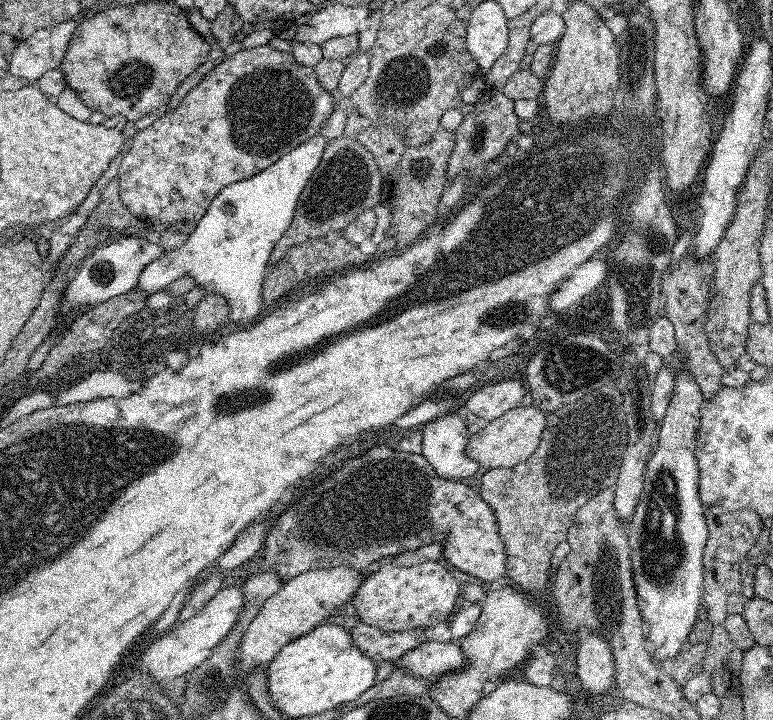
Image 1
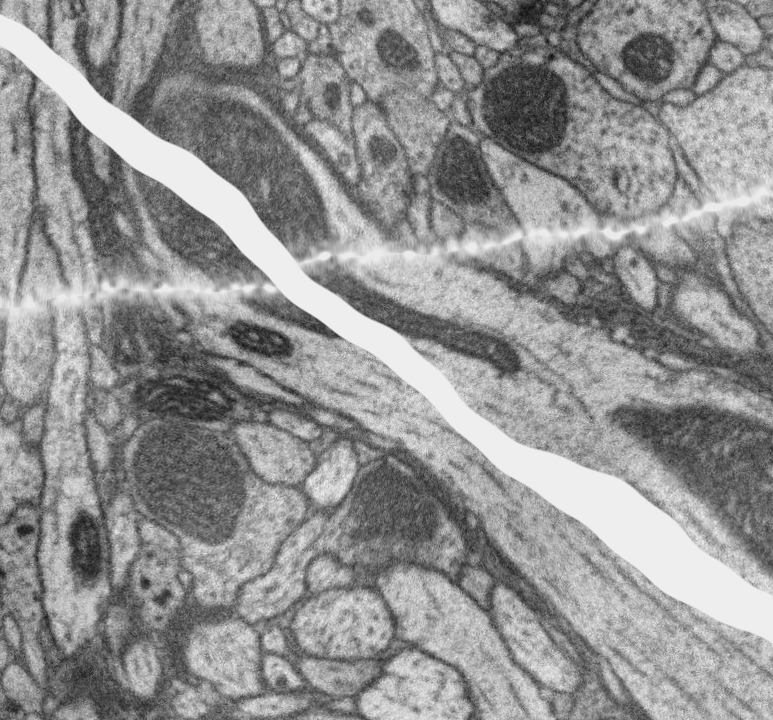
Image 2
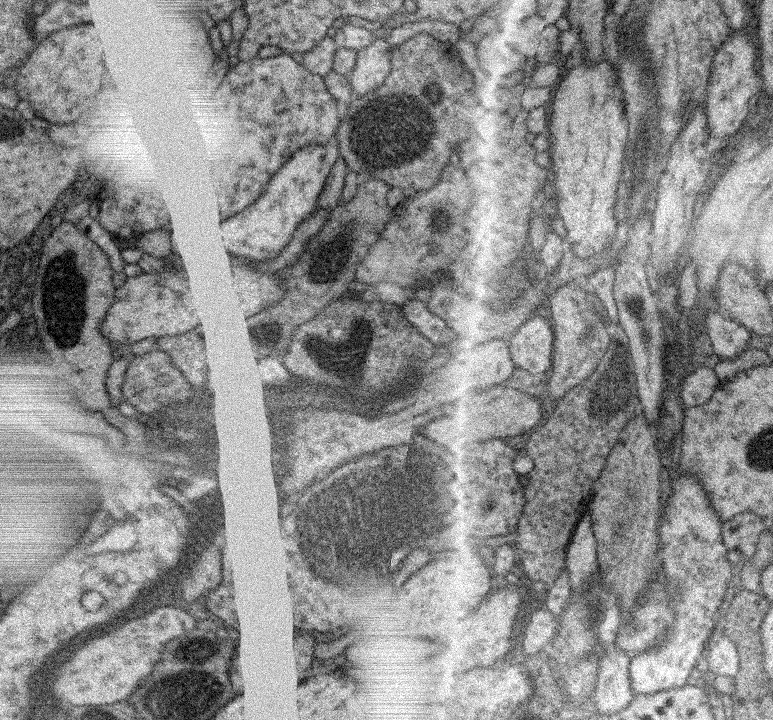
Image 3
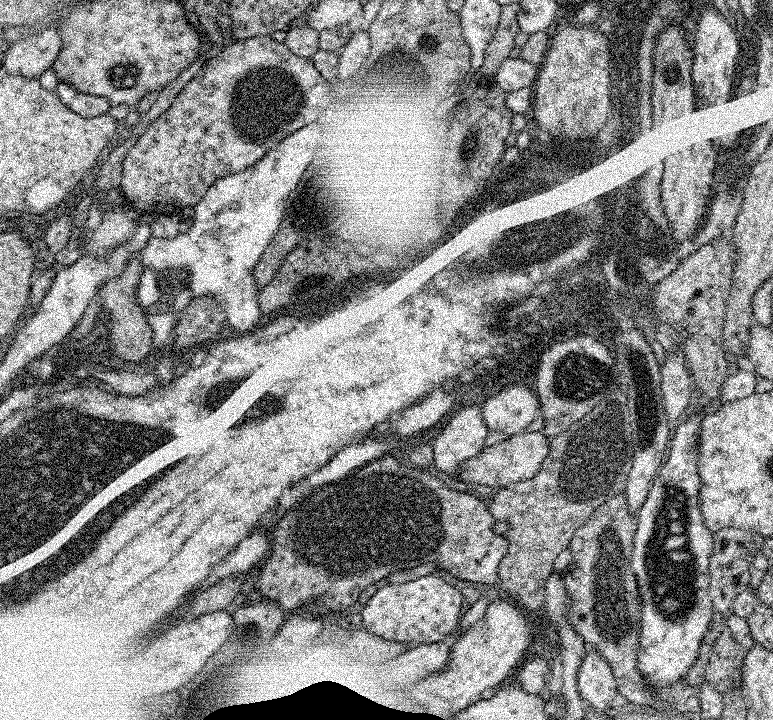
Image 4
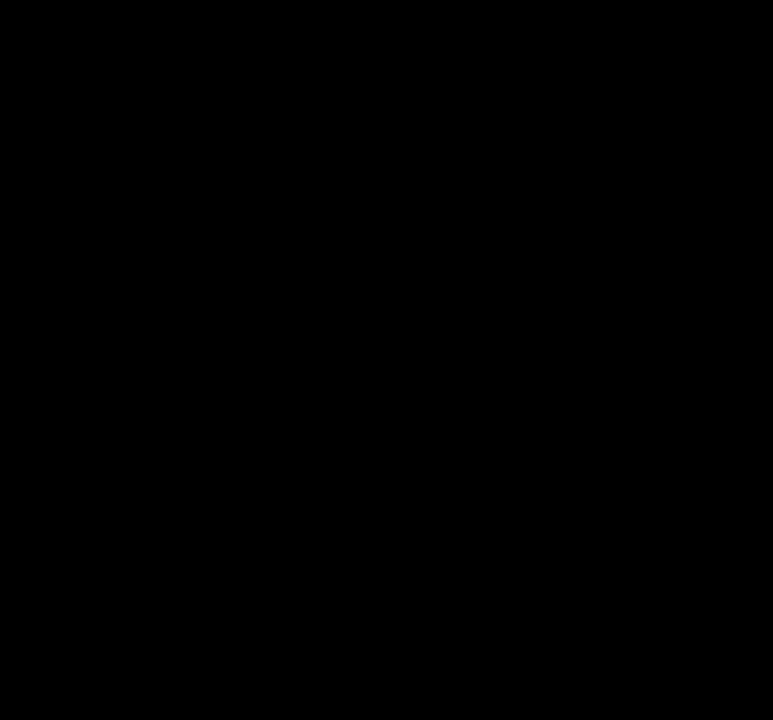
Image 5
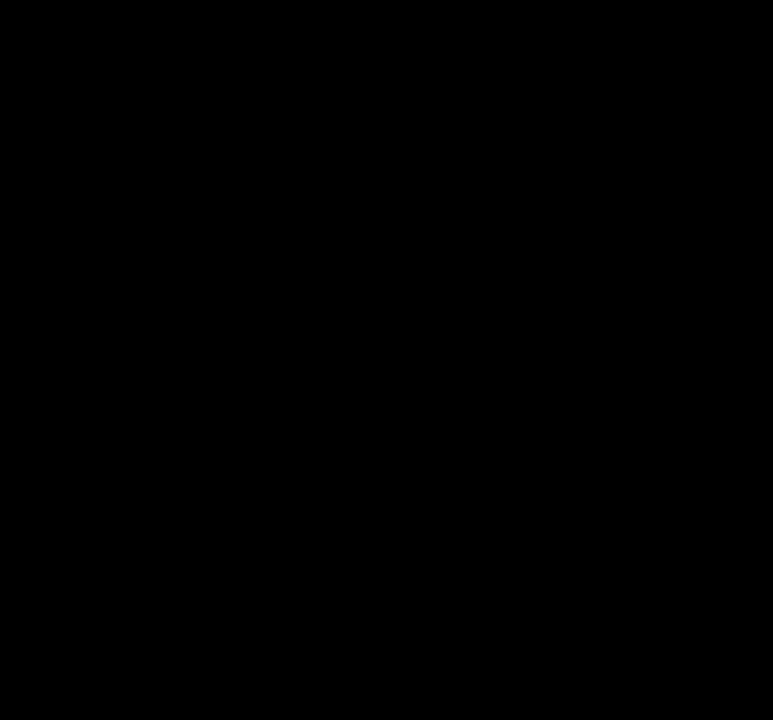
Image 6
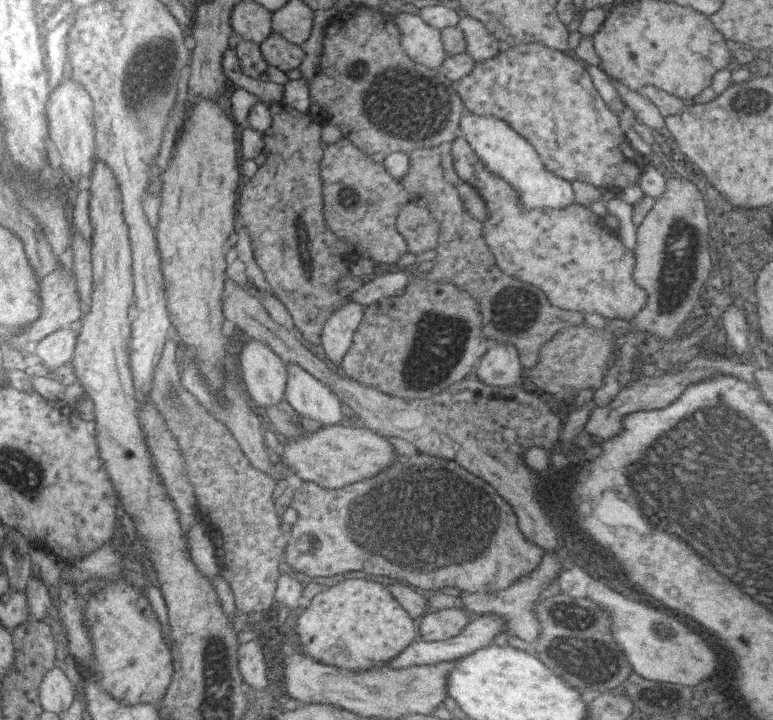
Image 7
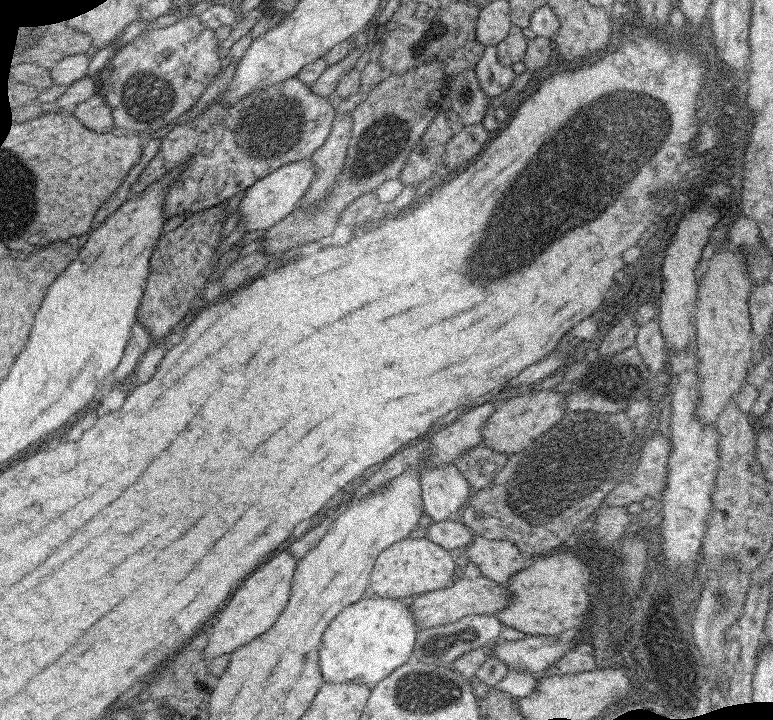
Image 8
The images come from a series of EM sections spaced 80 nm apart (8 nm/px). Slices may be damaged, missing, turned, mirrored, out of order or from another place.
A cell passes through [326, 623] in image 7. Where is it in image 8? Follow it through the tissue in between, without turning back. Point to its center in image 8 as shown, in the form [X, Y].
[415, 567]

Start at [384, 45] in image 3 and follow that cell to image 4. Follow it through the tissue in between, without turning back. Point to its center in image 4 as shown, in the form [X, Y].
[351, 57]

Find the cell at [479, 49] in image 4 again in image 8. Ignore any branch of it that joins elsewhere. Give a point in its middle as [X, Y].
[493, 22]

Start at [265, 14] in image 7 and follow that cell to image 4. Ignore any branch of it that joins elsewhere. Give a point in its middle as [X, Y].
[536, 11]

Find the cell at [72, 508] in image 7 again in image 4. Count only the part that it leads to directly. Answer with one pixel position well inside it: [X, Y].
[755, 456]

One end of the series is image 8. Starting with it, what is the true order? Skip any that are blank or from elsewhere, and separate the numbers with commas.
8, 2, 1, 4, 3, 7

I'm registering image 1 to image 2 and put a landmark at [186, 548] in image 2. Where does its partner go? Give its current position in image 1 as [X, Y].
[573, 518]

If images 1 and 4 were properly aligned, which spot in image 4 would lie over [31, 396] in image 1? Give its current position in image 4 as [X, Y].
[28, 391]

